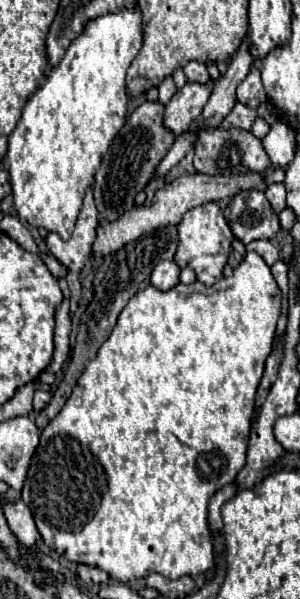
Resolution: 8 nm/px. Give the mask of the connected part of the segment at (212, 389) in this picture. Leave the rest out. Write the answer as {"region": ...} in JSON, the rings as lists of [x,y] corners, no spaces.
{"region":[[[249,251],[231,277],[223,277],[211,287],[195,281],[191,285],[179,283],[169,291],[159,291],[153,285],[149,285],[127,303],[127,307],[119,315],[119,323],[115,325],[115,331],[109,335],[107,343],[103,343],[99,355],[91,363],[87,363],[83,375],[79,377],[77,387],[73,389],[73,395],[67,399],[59,415],[51,419],[51,423],[43,429],[39,447],[31,459],[31,467],[23,485],[21,499],[33,511],[35,525],[45,545],[49,545],[51,549],[55,549],[59,555],[67,557],[73,563],[97,565],[103,571],[107,571],[113,579],[123,583],[145,577],[151,571],[157,571],[169,579],[179,579],[181,575],[195,577],[215,567],[213,541],[207,523],[207,505],[217,489],[237,479],[235,469],[241,471],[245,467],[245,451],[247,451],[251,415],[253,415],[251,401],[255,405],[257,385],[263,377],[265,359],[271,353],[277,319],[281,317],[281,301],[283,295],[271,275],[271,269],[255,251]]]}

